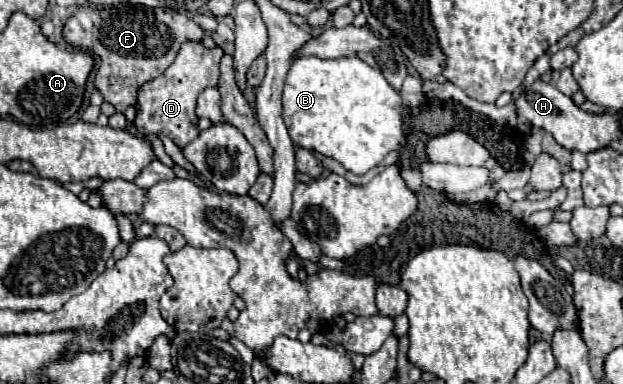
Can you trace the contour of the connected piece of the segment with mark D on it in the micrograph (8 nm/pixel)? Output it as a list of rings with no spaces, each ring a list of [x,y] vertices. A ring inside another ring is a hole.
[[[185,42],[175,58],[175,62],[155,80],[149,80],[139,88],[137,98],[137,116],[135,128],[139,134],[165,134],[173,142],[179,136],[199,134],[197,116],[195,116],[195,100],[205,88],[219,86],[219,62],[223,58],[223,50],[219,46],[205,48],[201,42]]]

